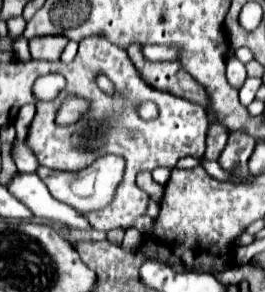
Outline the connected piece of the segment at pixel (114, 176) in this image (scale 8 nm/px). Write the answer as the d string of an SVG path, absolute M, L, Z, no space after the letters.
M104 154L98 157L92 165L76 171L76 173L66 173L66 171L54 171L48 167L40 167L38 175L40 179L46 183L48 191L52 193L52 197L60 199L62 203L68 203L72 207L76 207L82 213L90 213L90 211L98 211L104 209L116 193L116 187L123 178L125 169L125 160L118 155Z

